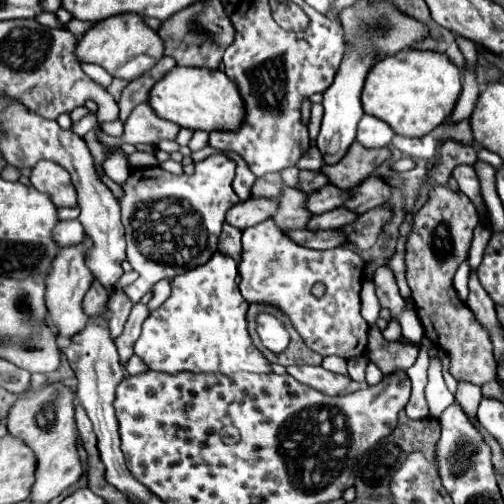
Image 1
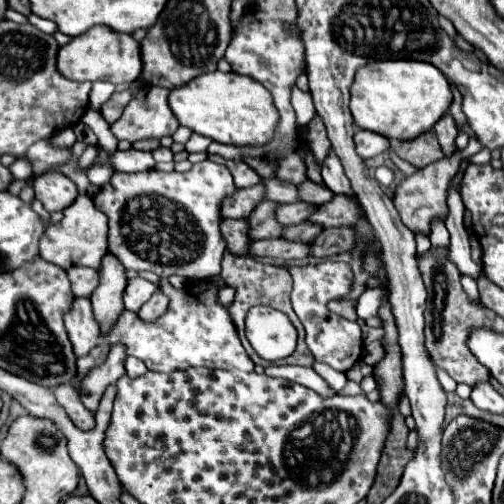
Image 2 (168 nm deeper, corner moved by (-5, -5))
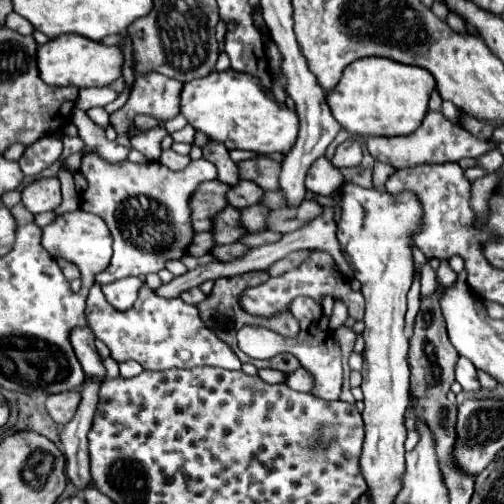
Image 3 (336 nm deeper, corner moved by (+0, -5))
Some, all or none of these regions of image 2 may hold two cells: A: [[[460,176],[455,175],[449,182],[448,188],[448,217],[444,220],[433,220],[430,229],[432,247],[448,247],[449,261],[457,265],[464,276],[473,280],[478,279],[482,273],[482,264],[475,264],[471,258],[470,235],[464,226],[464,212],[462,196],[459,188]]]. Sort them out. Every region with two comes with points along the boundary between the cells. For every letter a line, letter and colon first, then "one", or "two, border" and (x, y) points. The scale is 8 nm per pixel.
A: two, border (444, 220), (444, 226), (449, 235), (448, 246)

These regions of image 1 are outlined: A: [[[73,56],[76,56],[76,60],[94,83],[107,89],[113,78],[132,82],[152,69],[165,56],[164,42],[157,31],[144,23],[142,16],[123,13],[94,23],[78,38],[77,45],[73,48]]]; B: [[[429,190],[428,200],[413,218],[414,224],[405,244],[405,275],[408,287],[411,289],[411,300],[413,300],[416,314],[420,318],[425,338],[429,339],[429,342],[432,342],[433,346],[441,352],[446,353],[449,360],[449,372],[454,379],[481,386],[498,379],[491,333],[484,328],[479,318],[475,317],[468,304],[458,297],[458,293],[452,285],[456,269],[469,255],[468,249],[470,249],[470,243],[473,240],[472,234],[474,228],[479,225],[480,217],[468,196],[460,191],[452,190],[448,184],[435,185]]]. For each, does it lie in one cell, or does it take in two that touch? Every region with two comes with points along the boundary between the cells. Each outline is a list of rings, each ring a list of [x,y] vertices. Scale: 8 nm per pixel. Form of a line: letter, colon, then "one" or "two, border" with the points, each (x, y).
A: two, border (81, 64), (83, 62), (97, 64), (113, 77)
B: one

